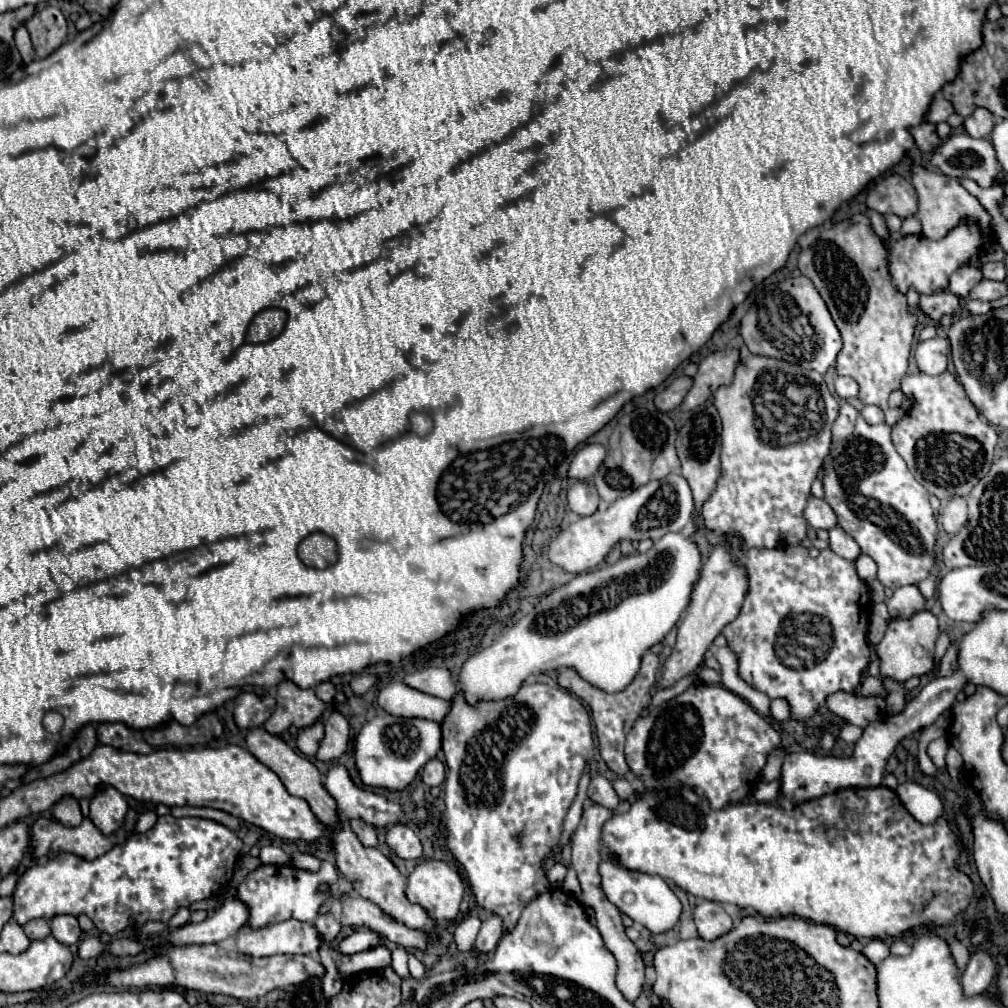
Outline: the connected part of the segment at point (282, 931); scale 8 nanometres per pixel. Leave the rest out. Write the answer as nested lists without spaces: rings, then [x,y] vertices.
[[[284,920],[272,927],[251,929],[244,926],[238,932],[238,948],[250,956],[276,956],[276,954],[312,954],[324,938],[318,934],[314,924],[300,920]]]

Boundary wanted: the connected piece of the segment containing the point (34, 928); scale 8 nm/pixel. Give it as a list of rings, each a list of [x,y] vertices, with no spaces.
[[[36,918],[36,920],[30,920],[24,924],[24,932],[30,940],[42,940],[44,936],[50,934],[50,924],[44,918]]]

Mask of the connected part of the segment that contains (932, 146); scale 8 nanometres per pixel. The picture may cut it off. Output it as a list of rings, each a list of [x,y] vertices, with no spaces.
[[[922,122],[914,128],[910,128],[910,134],[922,152],[934,152],[940,146],[940,138],[936,136],[936,128],[930,122]]]

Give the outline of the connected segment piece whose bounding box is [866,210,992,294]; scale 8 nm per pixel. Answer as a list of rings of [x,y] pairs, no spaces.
[[[874,210],[866,212],[874,232],[886,244],[886,262],[888,262],[888,274],[890,274],[890,282],[894,284],[894,288],[900,294],[906,294],[908,288],[914,288],[918,294],[934,294],[936,290],[946,290],[948,288],[948,280],[950,274],[956,272],[956,268],[964,266],[972,256],[976,256],[978,252],[986,250],[992,242],[988,238],[988,234],[972,224],[970,220],[962,220],[954,230],[948,232],[948,236],[944,236],[942,240],[928,240],[926,236],[904,236],[900,240],[890,242],[889,231],[886,227],[884,217]]]

